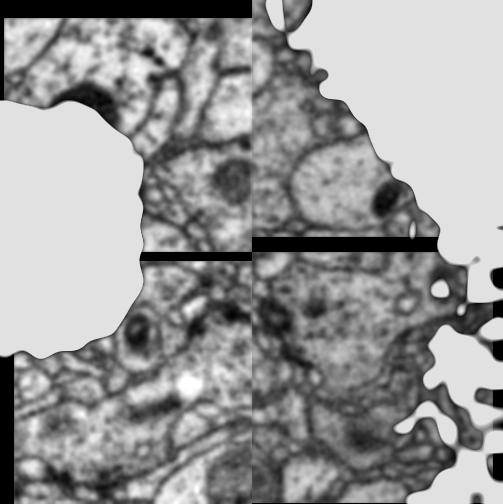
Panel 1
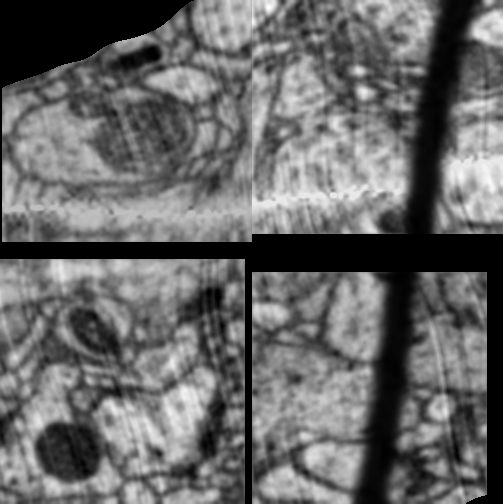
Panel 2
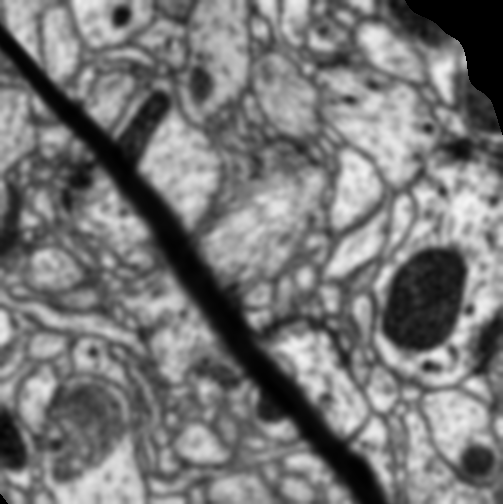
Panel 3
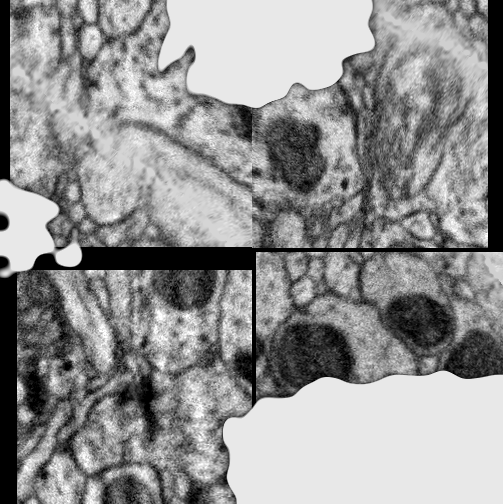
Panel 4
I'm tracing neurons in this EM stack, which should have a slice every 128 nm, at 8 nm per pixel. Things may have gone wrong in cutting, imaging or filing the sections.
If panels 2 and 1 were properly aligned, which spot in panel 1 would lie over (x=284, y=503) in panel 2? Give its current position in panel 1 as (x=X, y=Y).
(x=164, y=124)

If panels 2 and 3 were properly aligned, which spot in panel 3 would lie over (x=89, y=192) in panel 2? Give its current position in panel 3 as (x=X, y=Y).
(x=147, y=452)

